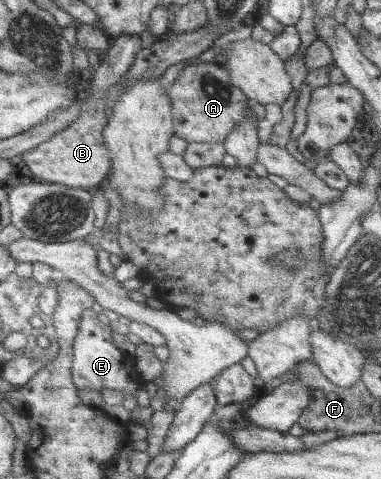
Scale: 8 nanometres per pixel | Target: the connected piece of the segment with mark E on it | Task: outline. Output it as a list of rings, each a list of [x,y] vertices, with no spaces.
[[[93,307],[85,312],[81,322],[80,334],[76,337],[74,366],[74,380],[79,389],[105,391],[114,389],[122,391],[125,397],[136,397],[139,387],[145,384],[145,378],[135,367],[137,357],[124,352],[114,342],[114,332],[111,326],[99,319],[100,309]]]

